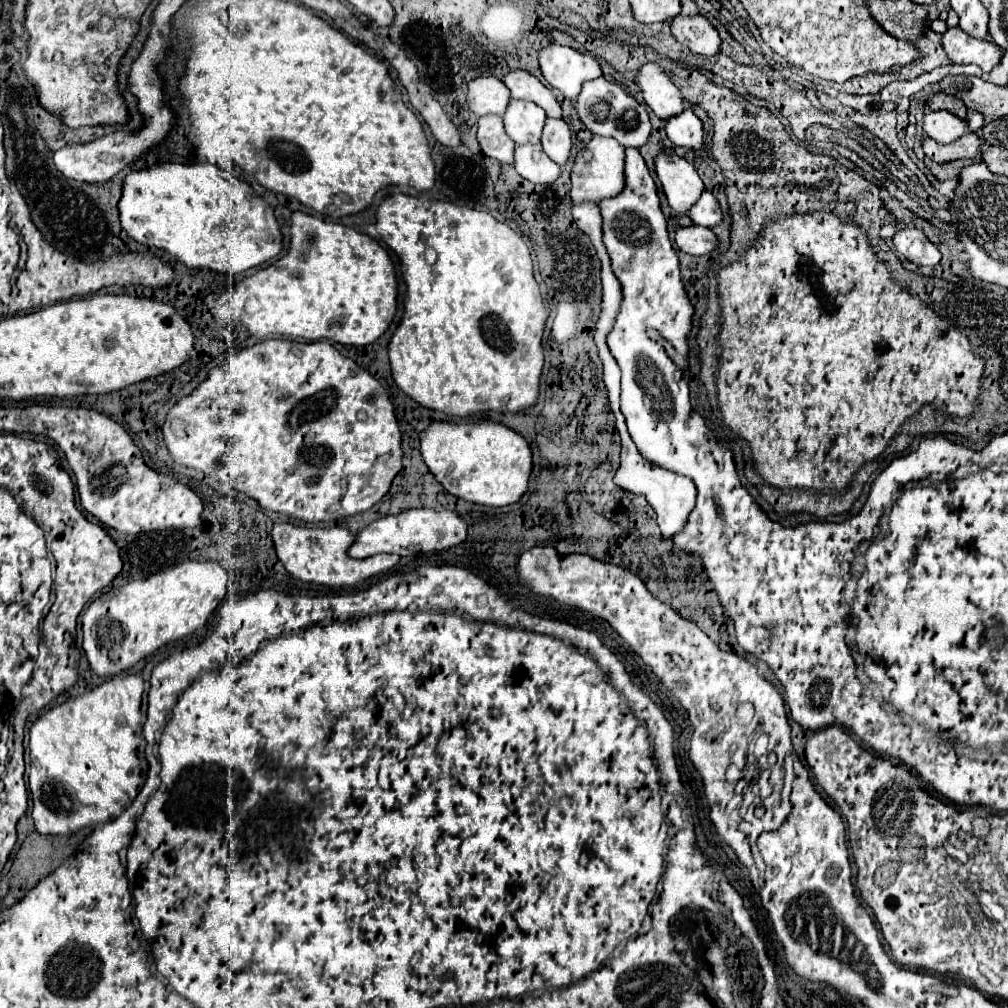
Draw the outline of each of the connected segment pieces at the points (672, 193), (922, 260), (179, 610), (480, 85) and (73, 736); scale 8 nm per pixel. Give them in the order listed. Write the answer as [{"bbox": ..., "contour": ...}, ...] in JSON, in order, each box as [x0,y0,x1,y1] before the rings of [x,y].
[{"bbox":[656,154,704,216],"contour":[[[660,154],[656,156],[656,174],[670,208],[686,216],[688,208],[692,208],[692,204],[696,204],[696,200],[704,192],[704,184],[692,162],[676,154]]]},{"bbox":[892,228,940,266],"contour":[[[916,228],[896,230],[892,242],[904,258],[918,266],[934,266],[940,262],[940,250],[924,236],[924,232]]]},{"bbox":[82,562,230,676],"contour":[[[182,562],[174,568],[162,570],[146,580],[132,580],[122,588],[114,588],[108,594],[98,596],[82,616],[84,630],[84,650],[90,662],[90,668],[98,676],[116,676],[146,656],[154,654],[160,646],[192,636],[196,630],[204,628],[210,614],[224,600],[230,576],[218,562]]]},{"bbox":[466,76,510,116],"contour":[[[480,76],[468,82],[468,96],[466,104],[476,116],[498,114],[502,116],[508,108],[510,92],[506,84],[494,76]]]},{"bbox":[28,676,144,834],"contour":[[[140,676],[114,678],[84,696],[54,706],[30,726],[32,770],[28,784],[34,802],[32,818],[40,834],[72,834],[86,826],[110,822],[138,796],[144,786],[136,742],[142,730],[142,698],[144,682]]]}]

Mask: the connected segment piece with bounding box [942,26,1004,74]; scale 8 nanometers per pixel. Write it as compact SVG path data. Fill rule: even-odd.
M948 28L944 32L942 46L948 58L956 64L978 64L984 74L990 74L1004 56L1004 50L996 48L996 44L988 40L976 40L968 36L962 28Z

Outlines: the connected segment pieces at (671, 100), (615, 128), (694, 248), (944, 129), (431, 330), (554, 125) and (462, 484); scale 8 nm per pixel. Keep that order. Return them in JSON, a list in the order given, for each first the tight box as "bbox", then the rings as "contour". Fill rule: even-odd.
[{"bbox":[636,64,684,120],"contour":[[[644,64],[638,72],[636,84],[642,88],[644,102],[658,118],[668,120],[684,110],[684,100],[678,88],[666,78],[658,64]]]},{"bbox":[576,78,652,148],"contour":[[[604,78],[590,80],[582,86],[582,92],[576,100],[576,110],[580,120],[592,134],[616,138],[624,148],[640,148],[652,134],[652,124],[644,106],[638,104],[630,94],[626,94],[618,84],[612,84]]]},{"bbox":[676,226,720,256],"contour":[[[704,226],[680,228],[676,232],[676,244],[678,244],[678,248],[682,248],[682,252],[688,252],[692,256],[714,254],[720,248],[718,236]]]},{"bbox":[924,110,968,144],"contour":[[[938,110],[938,112],[928,112],[924,116],[924,132],[940,142],[940,144],[950,144],[956,138],[964,136],[968,130],[968,122],[946,112],[946,110]]]},{"bbox":[374,192,548,416],"contour":[[[394,192],[380,202],[380,206],[376,210],[376,224],[374,226],[376,226],[376,232],[380,234],[380,238],[388,244],[388,248],[392,248],[396,252],[396,256],[400,260],[402,278],[406,284],[404,314],[402,314],[402,320],[398,322],[398,328],[392,334],[390,344],[388,344],[392,378],[394,378],[396,386],[402,392],[406,392],[412,400],[416,400],[418,404],[432,408],[432,410],[442,410],[448,416],[466,416],[466,414],[484,412],[484,410],[518,412],[522,408],[532,406],[536,402],[536,396],[538,396],[538,380],[540,380],[540,372],[544,366],[542,332],[544,332],[544,320],[546,320],[548,312],[542,304],[540,290],[538,290],[538,284],[536,284],[534,274],[532,274],[530,250],[524,244],[524,240],[520,238],[520,234],[514,232],[504,222],[498,222],[496,218],[492,218],[486,212],[458,206],[452,202],[444,202],[444,200],[422,200],[422,198],[408,196],[404,192]]]},{"bbox":[542,118,572,166],"contour":[[[548,118],[542,132],[542,148],[544,152],[560,166],[568,162],[572,150],[572,130],[564,120]]]},{"bbox":[420,420,532,504],"contour":[[[432,420],[420,432],[420,454],[436,480],[454,496],[486,504],[514,504],[526,490],[532,472],[532,452],[528,442],[500,422],[448,422]]]}]

